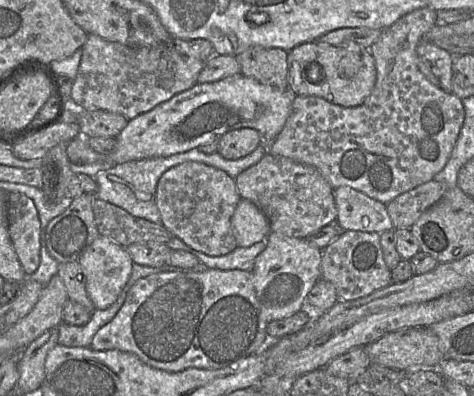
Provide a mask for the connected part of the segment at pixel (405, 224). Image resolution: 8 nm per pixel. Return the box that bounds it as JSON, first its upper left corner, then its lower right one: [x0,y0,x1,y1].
[386,179,446,230]

